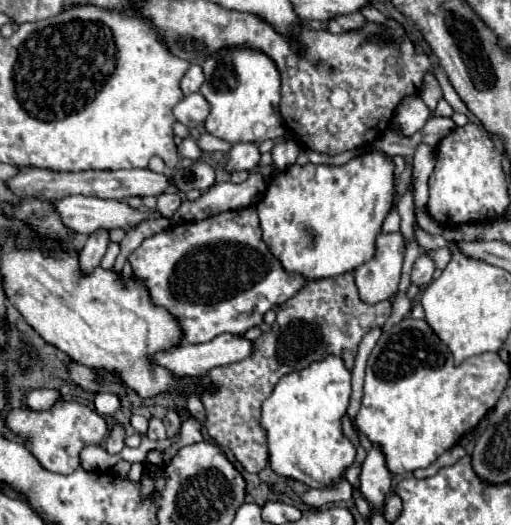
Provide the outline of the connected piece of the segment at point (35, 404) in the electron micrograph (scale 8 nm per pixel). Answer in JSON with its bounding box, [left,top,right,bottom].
[27,389,61,411]

